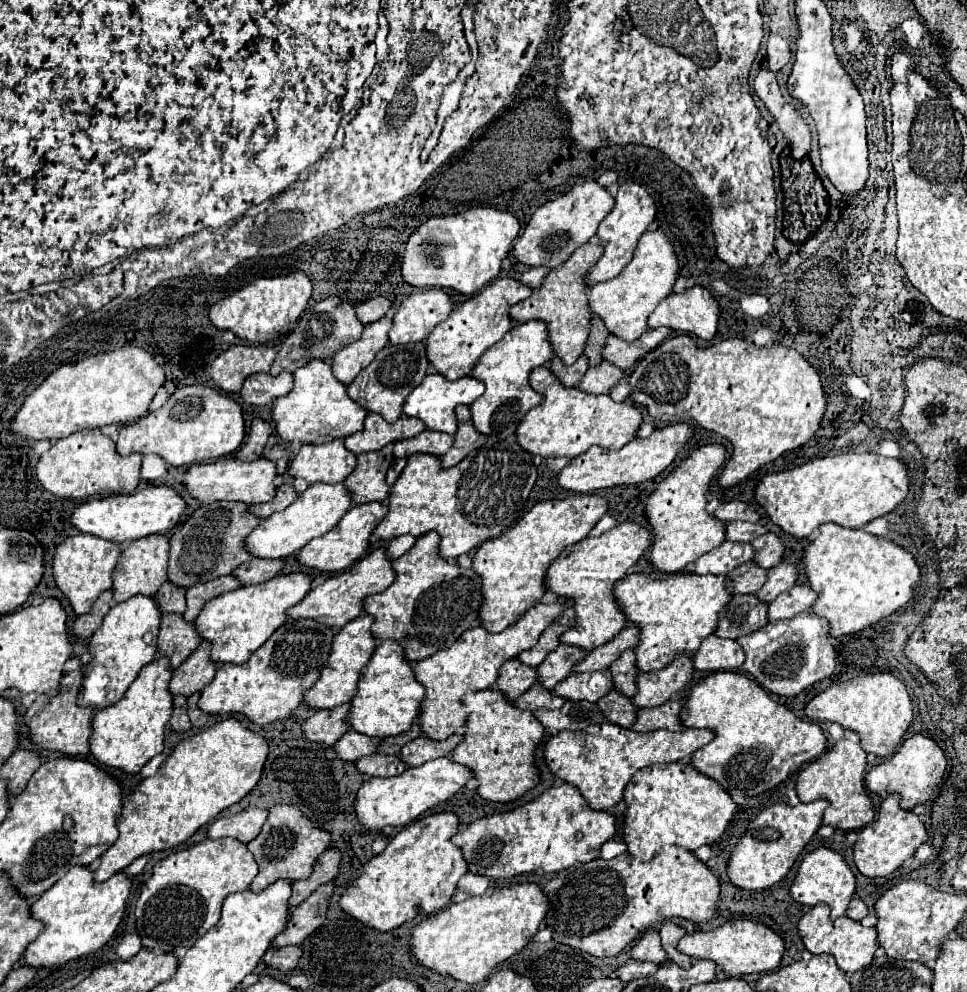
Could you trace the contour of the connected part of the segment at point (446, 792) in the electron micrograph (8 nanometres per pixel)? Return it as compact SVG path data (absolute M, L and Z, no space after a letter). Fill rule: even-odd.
M450 757L432 759L420 767L406 769L402 775L396 777L372 777L366 783L362 783L358 795L356 795L356 813L358 821L368 829L384 829L386 825L392 827L404 827L412 823L416 817L420 817L430 807L450 799L456 795L466 781L472 777L472 771L466 765L454 763Z

